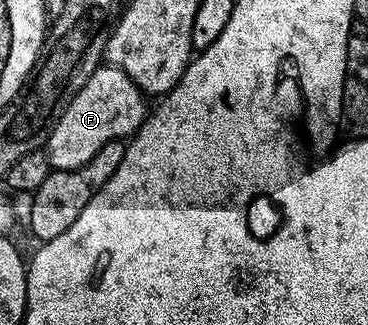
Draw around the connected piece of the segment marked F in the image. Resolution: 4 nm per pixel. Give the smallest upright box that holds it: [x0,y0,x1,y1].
[44,65,148,171]

